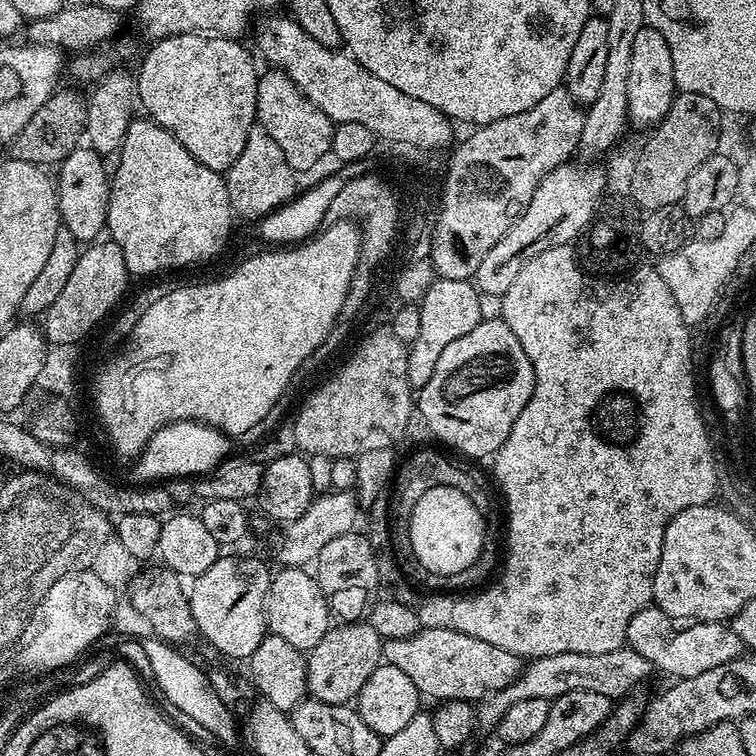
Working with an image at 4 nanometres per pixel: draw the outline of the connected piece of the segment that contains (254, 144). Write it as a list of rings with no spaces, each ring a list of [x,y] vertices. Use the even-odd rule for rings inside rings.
[[[255,123],[246,138],[246,146],[242,154],[230,166],[226,173],[228,197],[232,203],[233,213],[249,216],[253,222],[259,221],[268,213],[287,204],[298,192],[298,176],[286,162],[282,150],[278,150],[278,142],[266,134],[260,123]]]

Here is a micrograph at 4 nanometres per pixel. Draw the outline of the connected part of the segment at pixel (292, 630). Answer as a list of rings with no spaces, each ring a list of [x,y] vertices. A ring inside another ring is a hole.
[[[281,567],[272,577],[268,588],[268,601],[264,607],[266,628],[269,633],[305,654],[311,652],[328,633],[330,613],[328,603],[318,586],[315,575],[307,567]]]

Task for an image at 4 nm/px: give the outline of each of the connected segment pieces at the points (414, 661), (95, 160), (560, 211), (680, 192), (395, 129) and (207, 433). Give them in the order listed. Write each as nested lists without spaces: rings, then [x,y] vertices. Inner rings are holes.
[[[424,626],[412,636],[386,640],[382,644],[383,663],[398,666],[398,670],[402,670],[402,674],[408,675],[410,682],[414,682],[421,697],[433,696],[436,702],[479,702],[510,686],[520,676],[521,657],[510,654],[510,650],[498,650],[498,646],[490,646],[490,642],[462,634],[451,626],[443,627]]]
[[[77,146],[66,159],[60,161],[60,180],[55,181],[56,205],[60,208],[60,223],[70,230],[77,242],[92,242],[105,231],[108,222],[108,194],[110,176],[101,157],[88,146]]]
[[[576,163],[559,164],[546,178],[542,178],[538,190],[534,190],[534,198],[530,198],[530,206],[526,206],[518,222],[502,234],[500,241],[486,253],[486,258],[482,258],[482,266],[478,266],[474,277],[481,293],[504,297],[518,270],[522,270],[530,258],[542,254],[542,250],[572,244],[592,223],[592,217],[606,192],[606,172],[603,167],[587,168],[587,163]]]
[[[677,91],[670,110],[647,133],[648,141],[635,153],[634,174],[630,176],[627,195],[637,208],[645,213],[683,201],[686,181],[690,174],[706,162],[706,158],[717,155],[720,144],[720,116],[722,109],[706,94]]]
[[[280,14],[265,15],[259,21],[261,24],[255,25],[255,51],[258,56],[260,51],[259,59],[264,59],[273,69],[285,72],[303,96],[314,102],[314,106],[318,106],[333,125],[356,122],[358,126],[366,126],[373,137],[380,139],[381,136],[389,145],[407,142],[427,154],[433,154],[439,148],[447,149],[453,143],[454,124],[448,117],[432,106],[426,106],[426,102],[418,102],[416,98],[402,94],[402,90],[390,86],[390,82],[382,82],[382,78],[370,74],[370,70],[361,66],[347,51],[314,42],[314,38],[310,38],[310,34],[306,34],[306,30],[287,15],[276,15]]]
[[[176,420],[156,429],[147,446],[131,463],[131,481],[136,484],[150,484],[162,482],[164,478],[201,476],[231,457],[234,450],[231,443],[233,441],[227,433],[211,428],[201,421]]]

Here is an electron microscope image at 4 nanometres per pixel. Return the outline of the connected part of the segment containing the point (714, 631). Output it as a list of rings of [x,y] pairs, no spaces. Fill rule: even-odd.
[[[655,604],[643,608],[630,620],[627,627],[627,645],[642,655],[657,671],[672,675],[673,679],[684,679],[712,670],[743,655],[744,644],[732,628],[723,621],[697,621],[674,630],[674,622]]]

